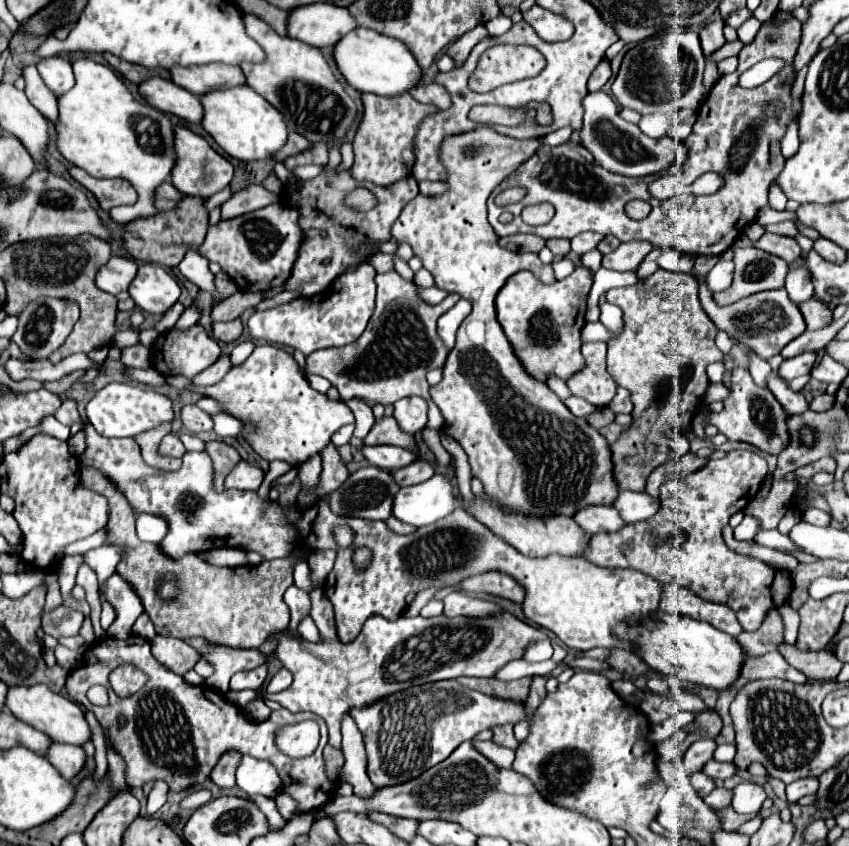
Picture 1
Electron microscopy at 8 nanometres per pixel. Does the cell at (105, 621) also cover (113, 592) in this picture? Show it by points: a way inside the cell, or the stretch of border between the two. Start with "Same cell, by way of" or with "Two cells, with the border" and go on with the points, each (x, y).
Two cells, with the border (102, 591), (103, 597), (112, 605), (116, 613), (113, 624), (106, 630)

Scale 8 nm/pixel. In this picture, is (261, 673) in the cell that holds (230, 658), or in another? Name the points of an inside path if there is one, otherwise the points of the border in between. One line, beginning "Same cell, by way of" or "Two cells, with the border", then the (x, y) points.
Two cells, with the border (230, 690), (230, 680), (231, 677), (235, 675), (235, 673), (243, 671), (252, 671), (253, 669), (258, 669), (260, 666), (267, 664)

